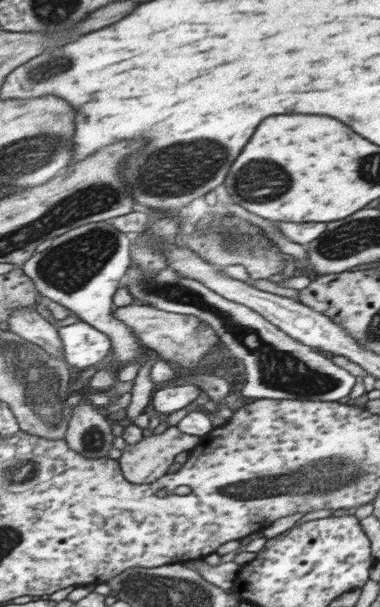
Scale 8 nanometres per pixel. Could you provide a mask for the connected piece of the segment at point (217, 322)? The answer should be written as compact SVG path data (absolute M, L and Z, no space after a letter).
M132 262L122 284L133 299L141 304L169 313L193 315L200 322L209 324L227 352L243 360L247 378L245 386L239 391L243 396L255 399L335 402L347 396L357 382L356 376L325 357L321 351L291 338L286 332L281 332L247 306L223 298L199 281L180 277L170 267L159 270L154 275L146 275Z

